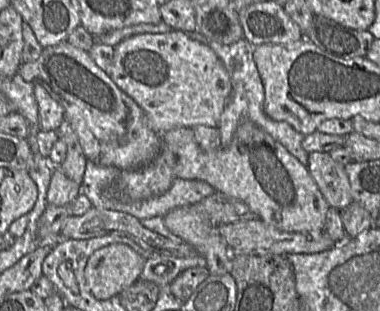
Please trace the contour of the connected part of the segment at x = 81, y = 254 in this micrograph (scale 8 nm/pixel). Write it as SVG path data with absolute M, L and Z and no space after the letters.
M111 234L90 239L61 239L53 250L46 256L42 264L42 273L55 286L55 290L67 288L60 276L59 266L70 262L70 269L75 275L77 289L84 288L85 267L91 254L96 250L114 244L122 243L130 246L145 260L153 256L154 251L141 248L130 235Z

